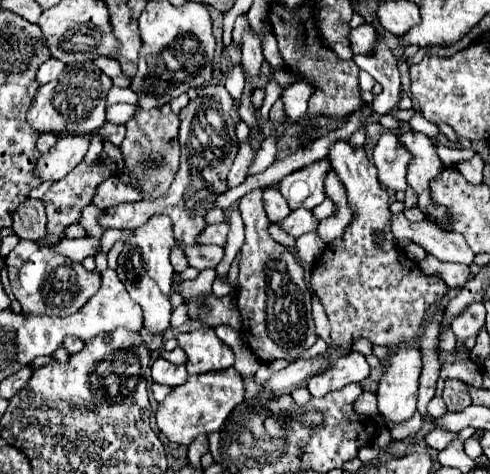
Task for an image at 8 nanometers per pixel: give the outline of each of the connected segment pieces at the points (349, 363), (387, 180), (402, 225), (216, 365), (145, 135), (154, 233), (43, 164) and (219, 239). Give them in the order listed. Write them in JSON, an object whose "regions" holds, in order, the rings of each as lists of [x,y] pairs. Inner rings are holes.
{"regions":[[[[358,352],[338,356],[324,372],[308,380],[308,392],[312,396],[326,396],[328,392],[342,390],[346,384],[358,384],[370,374],[366,358]]],[[[386,132],[378,140],[374,148],[374,166],[378,168],[378,182],[390,190],[406,190],[404,170],[408,166],[408,158],[412,158],[406,150],[398,148],[396,134]]],[[[394,214],[390,218],[390,230],[396,240],[410,240],[418,244],[426,254],[436,256],[444,262],[462,262],[466,266],[472,264],[474,254],[470,246],[460,238],[460,234],[452,234],[440,230],[434,222],[408,222],[404,214]]],[[[212,328],[178,334],[176,340],[178,348],[182,348],[186,354],[188,374],[206,374],[230,368],[234,364],[232,350],[216,336]]],[[[140,110],[126,124],[128,132],[120,146],[124,154],[124,164],[132,174],[132,184],[142,186],[146,198],[162,196],[174,182],[178,164],[180,164],[180,146],[178,146],[178,116],[162,114],[162,110]]],[[[152,216],[144,226],[136,228],[132,238],[124,244],[120,256],[118,256],[118,278],[126,286],[128,294],[136,304],[142,306],[144,312],[144,328],[150,332],[166,332],[170,328],[170,282],[174,268],[170,264],[170,252],[176,246],[174,234],[172,234],[172,220],[168,216]]],[[[68,136],[60,138],[46,154],[42,154],[36,162],[34,174],[42,182],[58,182],[62,180],[86,154],[90,142],[88,136]]],[[[220,222],[220,224],[214,224],[214,226],[206,226],[196,242],[200,244],[216,244],[216,246],[224,246],[226,244],[226,234],[228,234],[228,224],[226,222]]]]}

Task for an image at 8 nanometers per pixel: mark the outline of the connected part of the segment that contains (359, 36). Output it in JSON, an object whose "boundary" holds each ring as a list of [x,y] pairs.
{"boundary":[[[362,24],[354,30],[350,30],[348,40],[350,40],[350,48],[354,54],[368,54],[368,50],[372,50],[372,38],[376,38],[378,32],[374,26],[370,24]]]}

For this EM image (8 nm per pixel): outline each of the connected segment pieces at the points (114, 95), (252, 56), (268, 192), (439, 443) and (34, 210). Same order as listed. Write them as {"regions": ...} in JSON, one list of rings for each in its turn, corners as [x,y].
{"regions":[[[[112,86],[112,90],[108,92],[106,96],[106,106],[112,106],[112,104],[118,104],[118,102],[130,102],[134,104],[136,98],[132,92],[128,92],[128,88],[118,88],[118,86]]],[[[246,28],[244,34],[242,34],[242,64],[246,66],[246,70],[252,74],[252,76],[258,76],[260,74],[260,66],[262,66],[262,46],[260,46],[260,40],[254,38],[250,34],[250,30]]],[[[272,188],[264,190],[264,208],[266,208],[268,220],[272,224],[280,224],[290,214],[290,208],[288,208],[284,196],[278,190],[272,190]]],[[[432,430],[428,436],[424,436],[424,442],[434,450],[444,450],[454,438],[456,434],[444,434],[444,430]]],[[[26,200],[12,214],[12,230],[18,238],[40,240],[46,234],[46,212],[40,200]]]]}

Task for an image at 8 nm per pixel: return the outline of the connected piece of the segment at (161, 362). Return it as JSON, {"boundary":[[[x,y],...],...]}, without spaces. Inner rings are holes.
{"boundary":[[[156,358],[156,362],[152,364],[152,380],[158,384],[166,384],[166,386],[180,386],[184,384],[188,378],[184,366],[172,364],[164,358]]]}

